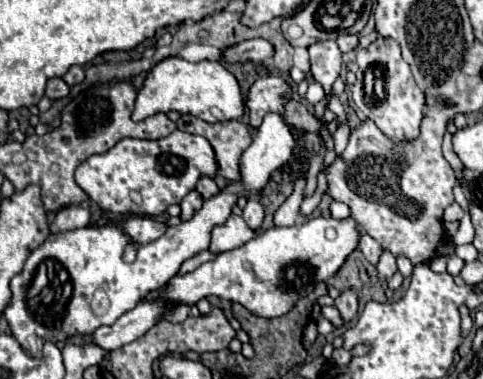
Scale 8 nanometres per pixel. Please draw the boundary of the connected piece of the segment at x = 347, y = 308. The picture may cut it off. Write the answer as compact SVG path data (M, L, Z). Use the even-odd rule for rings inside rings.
M348 288L344 290L338 298L336 298L336 304L334 304L338 310L340 310L340 316L344 322L350 322L356 312L358 312L358 290L356 288Z

